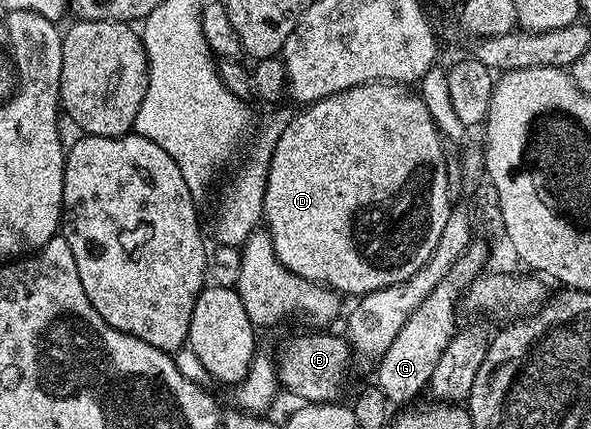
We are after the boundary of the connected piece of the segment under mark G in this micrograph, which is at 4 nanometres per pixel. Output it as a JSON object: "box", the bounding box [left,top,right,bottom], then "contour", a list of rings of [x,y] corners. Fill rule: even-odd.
{"box":[375,241,489,404],"contour":[[[480,241],[469,244],[465,254],[459,256],[453,262],[449,272],[436,283],[423,305],[419,305],[407,319],[403,321],[403,327],[399,333],[395,333],[395,341],[383,353],[377,367],[377,379],[375,385],[383,389],[383,393],[389,398],[390,404],[410,404],[415,395],[424,392],[431,381],[431,373],[435,373],[435,365],[439,365],[439,357],[443,357],[443,349],[451,341],[451,337],[457,334],[457,303],[462,302],[463,296],[468,291],[478,275],[482,274],[485,258],[489,251]]]}

